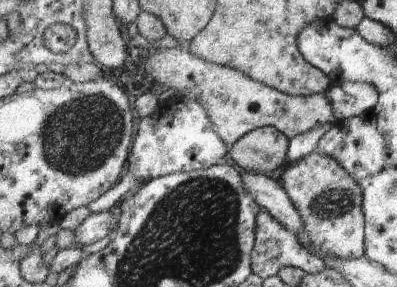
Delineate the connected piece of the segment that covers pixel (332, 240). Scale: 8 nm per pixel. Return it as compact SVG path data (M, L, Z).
M318 151L313 152L299 162L288 163L280 180L303 219L310 247L315 247L321 253L337 255L343 259L349 259L349 257L359 259L365 256L367 220L363 211L363 188L344 167L339 165L334 157L323 155Z

